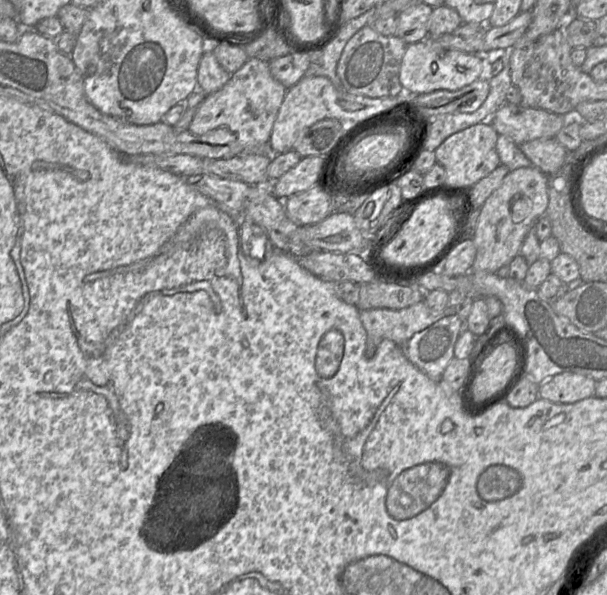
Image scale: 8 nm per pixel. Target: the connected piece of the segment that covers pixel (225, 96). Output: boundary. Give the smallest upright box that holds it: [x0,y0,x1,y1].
[188,58,287,153]

